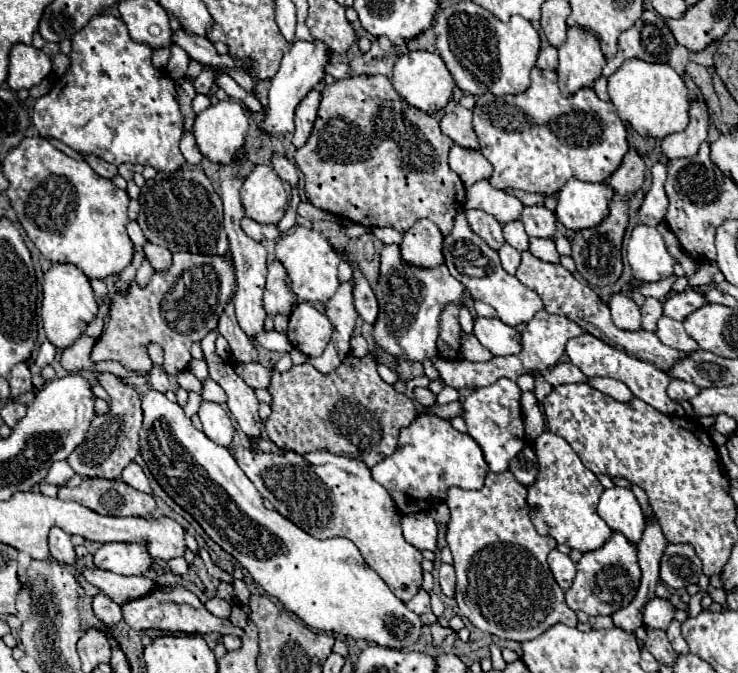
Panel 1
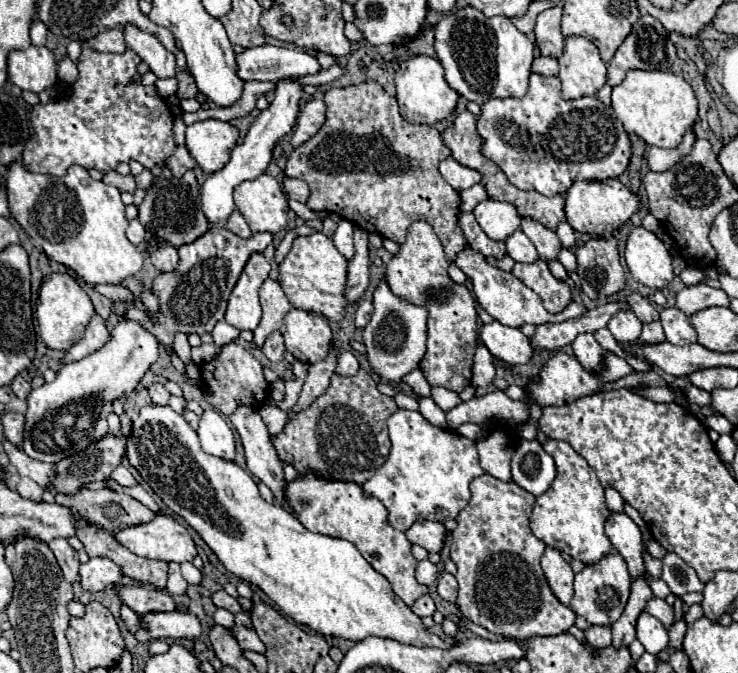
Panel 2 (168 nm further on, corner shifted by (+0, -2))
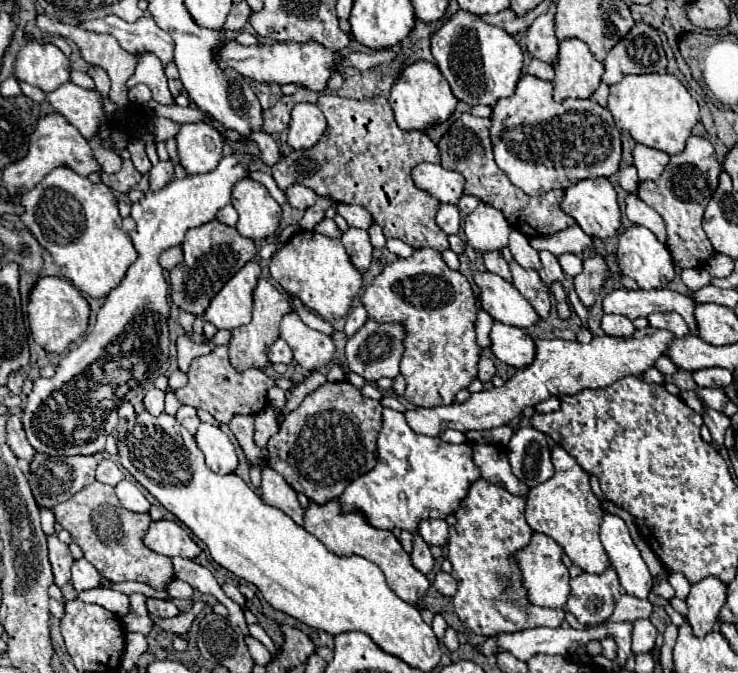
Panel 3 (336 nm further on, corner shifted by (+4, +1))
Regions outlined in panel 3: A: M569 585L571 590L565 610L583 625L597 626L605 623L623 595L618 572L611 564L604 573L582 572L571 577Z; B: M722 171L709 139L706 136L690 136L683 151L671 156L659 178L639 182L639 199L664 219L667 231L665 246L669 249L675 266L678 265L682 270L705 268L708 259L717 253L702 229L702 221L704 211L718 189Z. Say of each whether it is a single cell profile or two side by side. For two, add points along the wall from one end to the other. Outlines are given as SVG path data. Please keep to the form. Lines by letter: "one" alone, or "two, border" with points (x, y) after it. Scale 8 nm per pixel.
A: one
B: one

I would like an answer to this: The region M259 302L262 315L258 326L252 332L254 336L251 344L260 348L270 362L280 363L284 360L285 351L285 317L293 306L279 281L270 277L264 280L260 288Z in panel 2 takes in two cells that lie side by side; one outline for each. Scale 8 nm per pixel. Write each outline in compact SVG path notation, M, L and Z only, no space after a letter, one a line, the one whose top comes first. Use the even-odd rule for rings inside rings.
M270 277L264 280L260 288L259 302L262 315L258 326L252 332L254 336L251 344L262 349L264 341L273 332L285 333L285 317L293 306L284 294L279 281Z
M273 332L268 336L264 345L262 345L261 351L270 362L280 363L281 360L284 360L285 341L283 333Z

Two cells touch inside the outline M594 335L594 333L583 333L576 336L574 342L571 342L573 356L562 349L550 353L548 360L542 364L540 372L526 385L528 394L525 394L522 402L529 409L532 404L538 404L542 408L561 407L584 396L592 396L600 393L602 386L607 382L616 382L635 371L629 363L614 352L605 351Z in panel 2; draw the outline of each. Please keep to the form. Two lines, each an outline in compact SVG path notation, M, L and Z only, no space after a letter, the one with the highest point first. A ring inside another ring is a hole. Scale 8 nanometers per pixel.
M583 333L571 342L574 355L589 372L600 372L604 368L605 349L600 346L594 333Z
M555 350L550 353L548 360L542 364L537 376L526 385L528 394L525 394L523 403L530 409L532 404L544 408L548 406L564 406L583 398L600 393L602 386L607 382L616 382L624 376L629 376L635 370L624 359L619 358L614 352L605 351L604 368L600 372L589 372L580 364L575 355L570 356L567 352Z

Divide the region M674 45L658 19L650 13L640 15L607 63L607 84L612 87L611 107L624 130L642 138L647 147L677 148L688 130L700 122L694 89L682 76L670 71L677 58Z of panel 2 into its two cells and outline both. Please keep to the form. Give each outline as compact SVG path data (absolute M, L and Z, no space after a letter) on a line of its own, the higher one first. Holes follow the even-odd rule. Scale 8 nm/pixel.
M650 13L640 15L637 22L624 42L616 50L610 62L607 63L607 84L611 87L618 86L624 81L629 70L670 70L673 62L676 61L676 47L668 37L664 26Z
M629 70L624 81L612 87L611 107L624 130L636 134L647 147L677 148L688 130L700 122L699 105L694 89L682 76L670 70Z

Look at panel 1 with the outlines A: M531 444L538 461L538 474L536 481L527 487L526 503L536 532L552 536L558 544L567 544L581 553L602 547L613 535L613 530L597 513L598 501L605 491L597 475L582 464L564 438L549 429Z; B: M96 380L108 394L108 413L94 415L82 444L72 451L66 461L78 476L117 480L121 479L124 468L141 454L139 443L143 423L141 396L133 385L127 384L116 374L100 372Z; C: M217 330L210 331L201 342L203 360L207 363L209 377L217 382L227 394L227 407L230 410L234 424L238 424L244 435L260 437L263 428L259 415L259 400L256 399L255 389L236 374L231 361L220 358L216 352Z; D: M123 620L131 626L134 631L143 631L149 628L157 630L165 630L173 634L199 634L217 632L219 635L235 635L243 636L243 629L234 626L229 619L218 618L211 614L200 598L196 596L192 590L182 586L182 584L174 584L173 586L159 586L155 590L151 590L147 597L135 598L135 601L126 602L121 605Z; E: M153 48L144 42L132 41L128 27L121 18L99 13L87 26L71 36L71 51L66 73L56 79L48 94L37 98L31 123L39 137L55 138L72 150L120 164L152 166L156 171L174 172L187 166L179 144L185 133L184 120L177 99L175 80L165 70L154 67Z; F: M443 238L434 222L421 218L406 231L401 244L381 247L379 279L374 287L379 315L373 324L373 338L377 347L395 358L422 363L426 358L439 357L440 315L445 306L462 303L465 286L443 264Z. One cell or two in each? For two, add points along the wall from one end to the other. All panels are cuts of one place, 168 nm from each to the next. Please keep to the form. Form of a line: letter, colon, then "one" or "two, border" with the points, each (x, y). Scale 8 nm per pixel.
A: one
B: one
C: one
D: one
E: one
F: two, border (399, 244), (400, 256), (408, 263), (426, 267), (432, 267), (439, 263), (442, 264)

